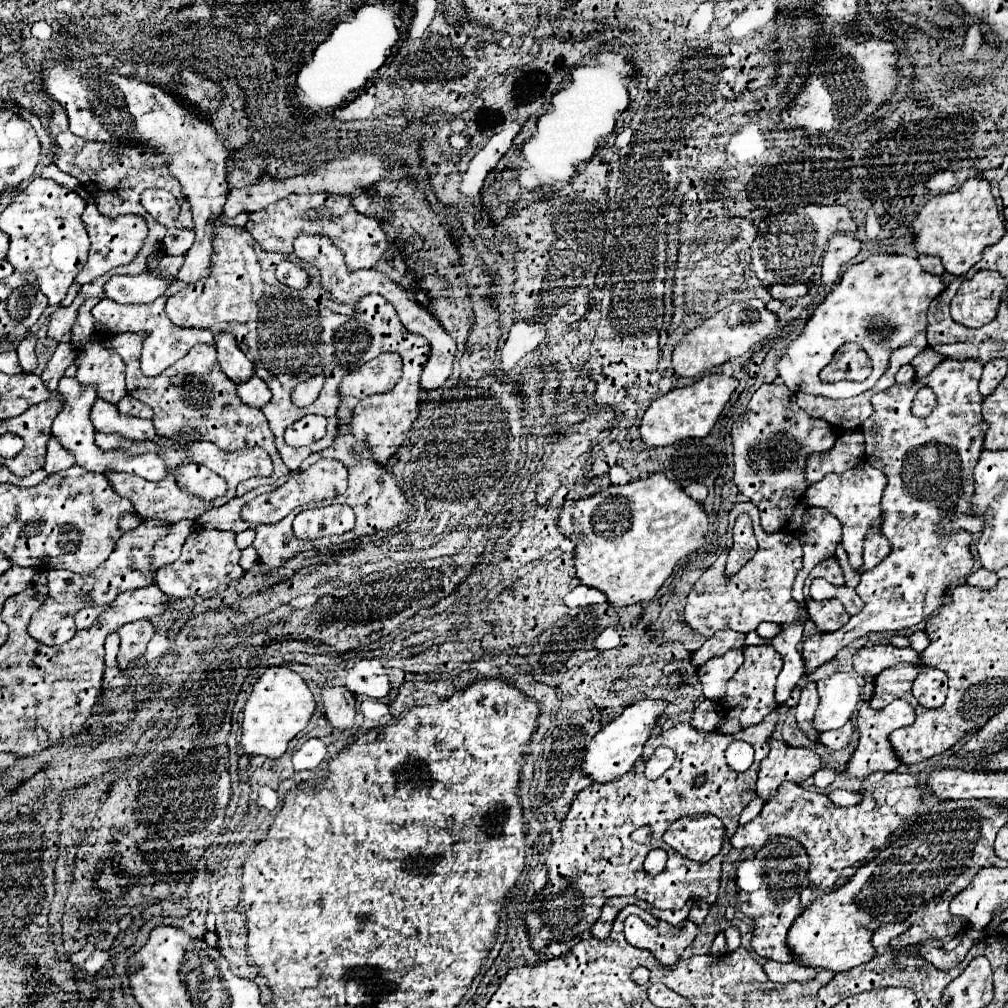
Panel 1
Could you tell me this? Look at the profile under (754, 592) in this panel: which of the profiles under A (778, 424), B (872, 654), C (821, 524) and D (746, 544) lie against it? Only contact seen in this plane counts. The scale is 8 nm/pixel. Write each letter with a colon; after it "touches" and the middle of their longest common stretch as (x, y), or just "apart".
A: touches (759, 520)
B: apart
C: touches (797, 570)
D: touches (755, 539)

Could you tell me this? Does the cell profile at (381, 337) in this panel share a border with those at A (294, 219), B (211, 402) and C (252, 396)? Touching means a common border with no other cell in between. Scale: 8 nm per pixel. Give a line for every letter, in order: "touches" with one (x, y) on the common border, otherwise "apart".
A: touches (262, 247)
B: touches (274, 439)
C: touches (267, 387)

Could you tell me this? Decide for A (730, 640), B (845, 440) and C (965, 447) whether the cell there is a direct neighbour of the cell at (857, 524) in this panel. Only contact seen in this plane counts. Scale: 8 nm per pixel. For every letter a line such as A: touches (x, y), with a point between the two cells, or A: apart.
A: apart
B: touches (835, 473)
C: touches (883, 488)

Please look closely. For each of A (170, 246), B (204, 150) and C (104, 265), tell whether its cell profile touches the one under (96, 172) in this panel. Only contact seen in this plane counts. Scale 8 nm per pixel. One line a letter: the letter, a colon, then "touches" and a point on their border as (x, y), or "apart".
A: touches (183, 228)
B: touches (169, 173)
C: touches (99, 210)

